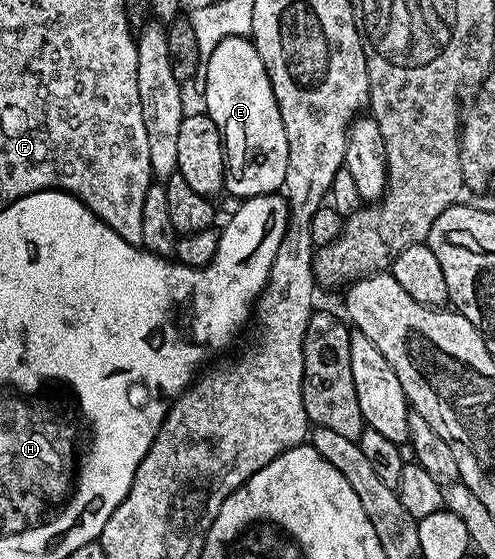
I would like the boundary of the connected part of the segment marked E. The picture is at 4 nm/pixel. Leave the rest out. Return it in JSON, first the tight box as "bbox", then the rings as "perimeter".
{"bbox":[203,35,287,201],"perimeter":[[[229,35],[223,41],[219,41],[219,45],[215,45],[215,49],[208,55],[203,63],[203,77],[205,73],[205,107],[204,110],[215,121],[215,125],[220,129],[225,140],[225,186],[226,192],[230,191],[233,195],[238,195],[238,200],[244,201],[251,197],[259,197],[260,195],[272,195],[280,192],[285,186],[285,178],[287,177],[287,133],[283,133],[283,117],[279,113],[279,105],[275,101],[275,93],[271,89],[271,81],[267,69],[263,65],[263,59],[259,57],[259,53],[255,49],[252,38],[244,35]]]}

